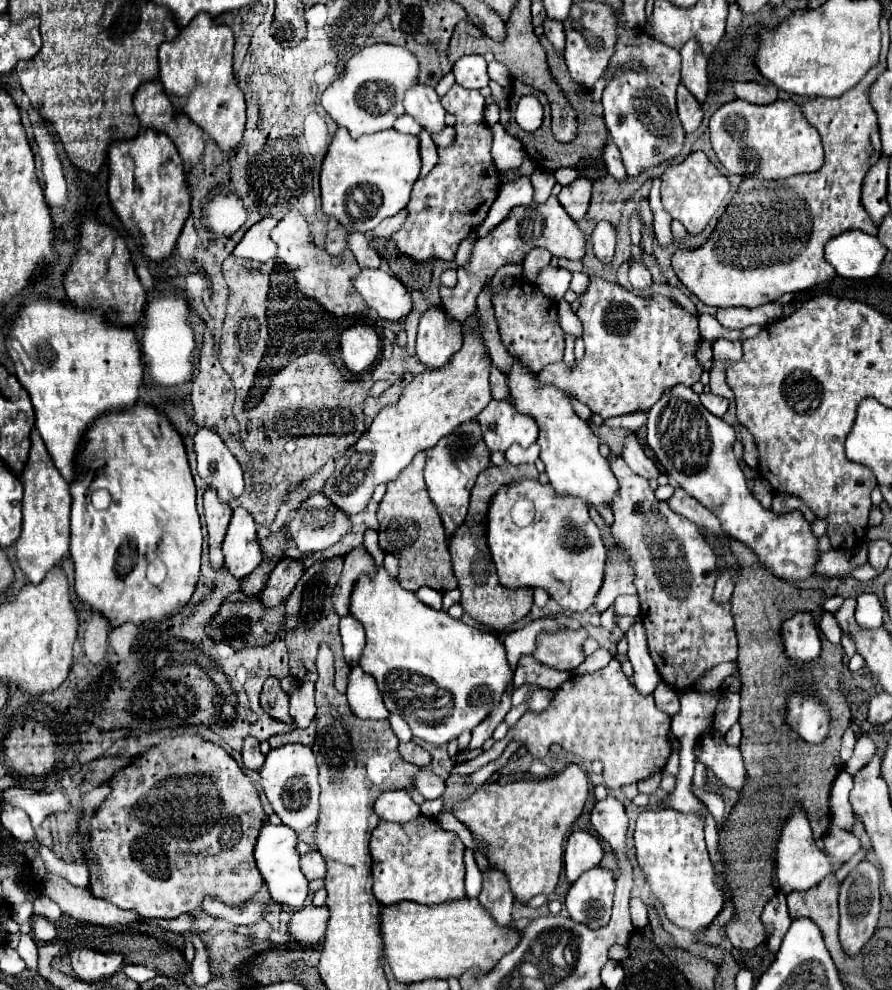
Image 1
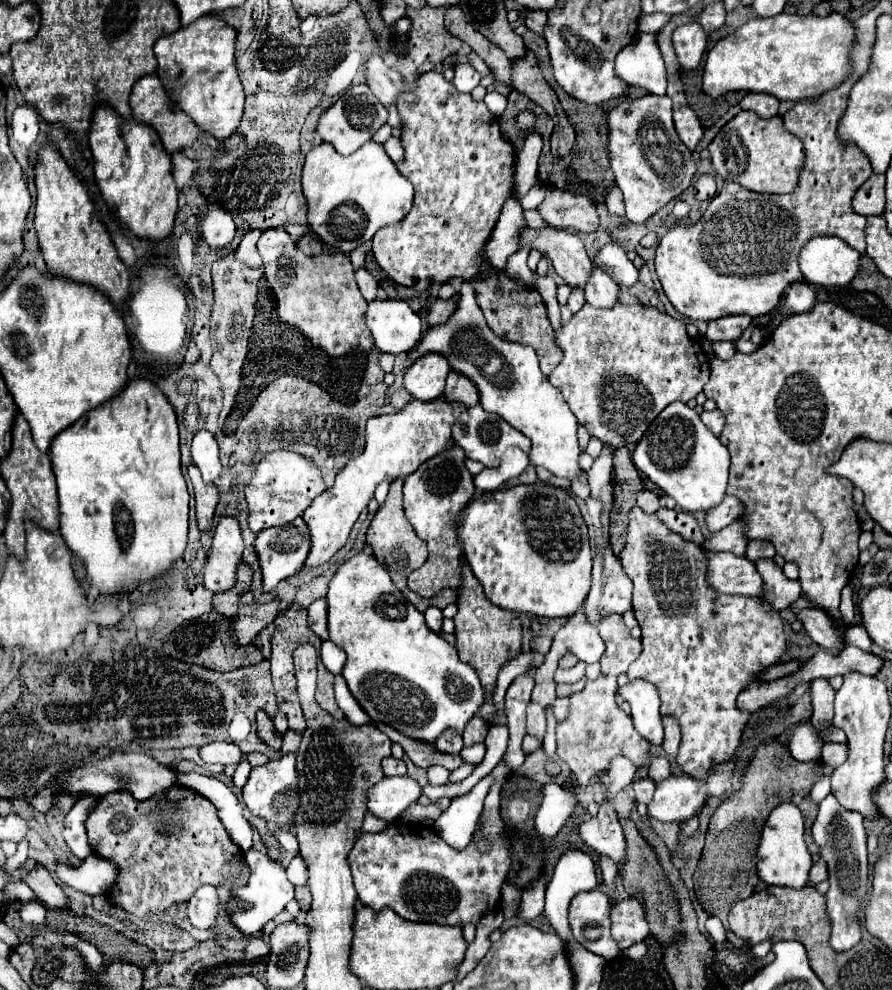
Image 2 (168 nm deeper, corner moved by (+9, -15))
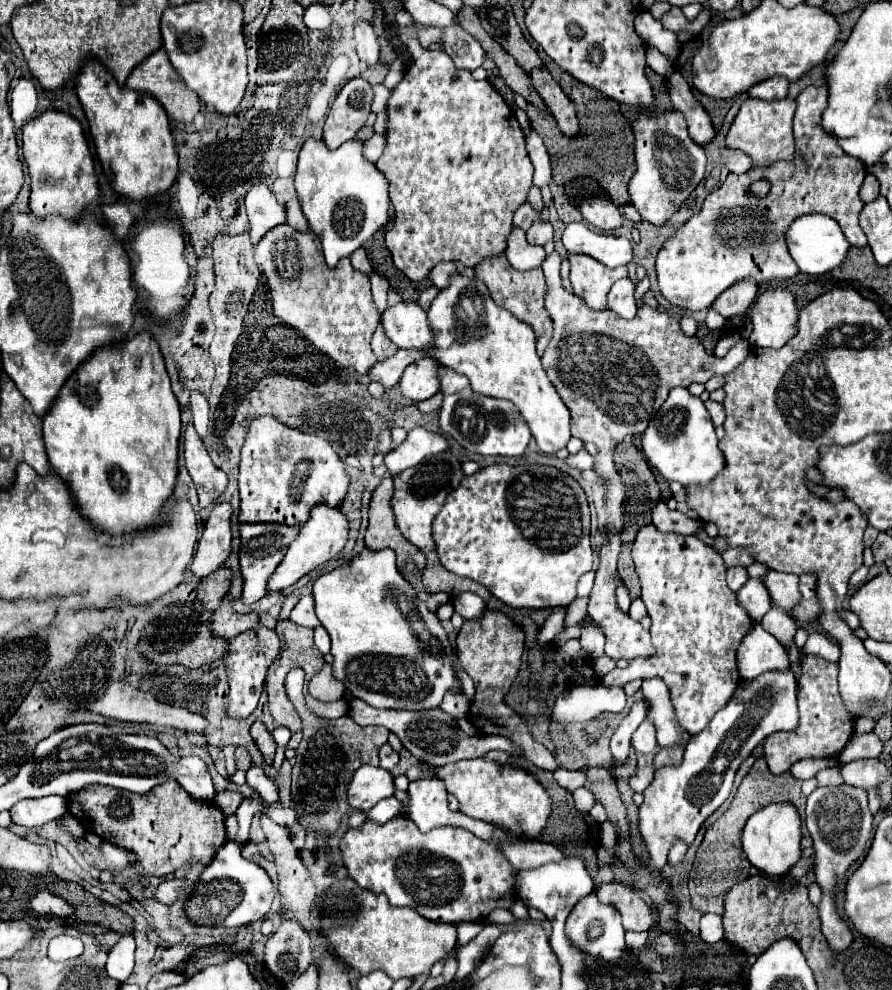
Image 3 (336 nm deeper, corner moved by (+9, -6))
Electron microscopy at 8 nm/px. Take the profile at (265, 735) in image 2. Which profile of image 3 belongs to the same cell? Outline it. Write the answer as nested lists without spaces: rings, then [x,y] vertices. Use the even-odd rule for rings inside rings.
[[[259,721],[253,723],[253,727],[251,727],[251,737],[253,737],[253,741],[257,743],[257,747],[259,747],[259,751],[261,751],[263,761],[265,761],[267,765],[271,765],[271,763],[273,763],[273,757],[275,757],[277,745],[275,745],[273,737],[269,735],[269,731],[265,729],[265,725],[259,723]]]

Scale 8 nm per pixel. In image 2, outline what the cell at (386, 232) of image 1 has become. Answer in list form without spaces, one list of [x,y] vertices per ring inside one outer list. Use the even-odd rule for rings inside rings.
[[[371,242],[361,244],[359,248],[355,248],[355,252],[351,252],[351,254],[349,254],[349,258],[351,258],[351,262],[353,262],[353,268],[355,268],[355,270],[363,266],[363,262],[365,262],[365,254],[367,254],[369,250],[371,250]]]

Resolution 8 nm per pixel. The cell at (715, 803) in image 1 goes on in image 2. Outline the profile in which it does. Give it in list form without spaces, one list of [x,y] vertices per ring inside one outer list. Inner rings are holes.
[[[657,756],[657,758],[651,760],[651,764],[649,764],[649,780],[659,784],[659,782],[667,780],[667,776],[671,776],[671,774],[673,774],[673,770],[671,770],[671,764],[669,764],[667,758]]]

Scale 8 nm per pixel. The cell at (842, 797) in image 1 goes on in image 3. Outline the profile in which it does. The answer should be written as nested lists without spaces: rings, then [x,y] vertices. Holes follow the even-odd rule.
[[[847,783],[839,787],[817,787],[809,797],[807,797],[807,829],[813,837],[813,849],[815,849],[815,877],[819,887],[823,889],[823,901],[819,905],[819,915],[821,915],[821,931],[827,939],[827,945],[833,953],[845,951],[853,935],[845,921],[837,915],[835,901],[833,901],[833,891],[839,881],[845,879],[847,871],[857,863],[861,863],[865,845],[871,835],[873,827],[873,815],[867,807],[867,791],[859,787],[851,787]]]

